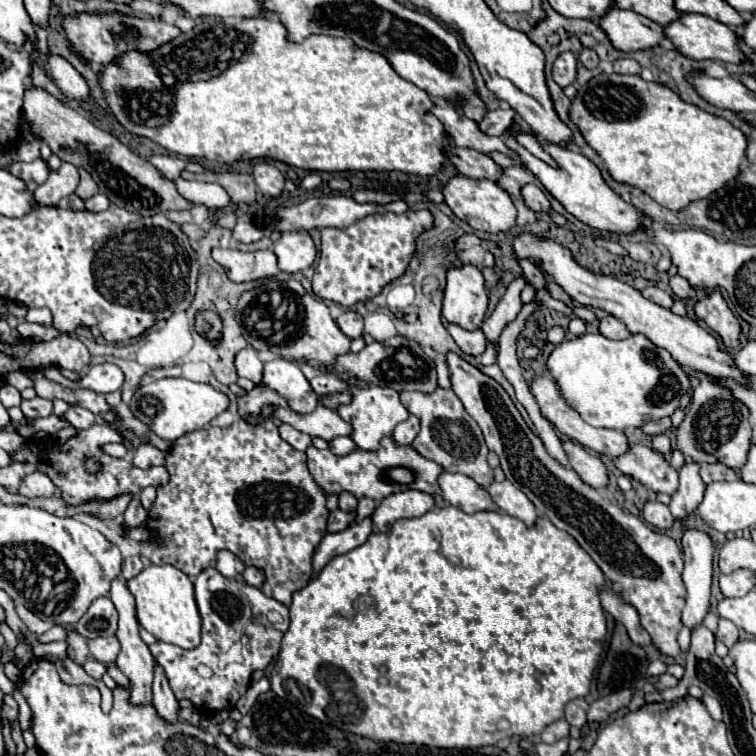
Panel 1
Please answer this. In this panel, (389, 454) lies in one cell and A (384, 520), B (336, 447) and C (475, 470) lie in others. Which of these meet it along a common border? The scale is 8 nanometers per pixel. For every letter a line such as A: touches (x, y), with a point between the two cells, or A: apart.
A: touches (406, 490)
B: touches (343, 455)
C: touches (427, 457)

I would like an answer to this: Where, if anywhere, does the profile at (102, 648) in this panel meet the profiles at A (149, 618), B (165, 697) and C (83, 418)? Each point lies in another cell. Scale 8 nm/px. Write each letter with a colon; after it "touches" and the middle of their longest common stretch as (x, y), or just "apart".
A: apart
B: apart
C: apart

